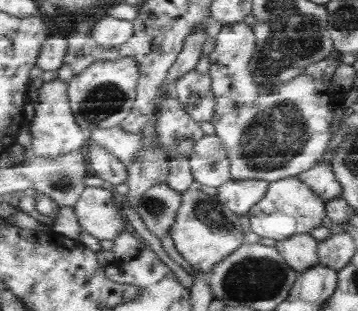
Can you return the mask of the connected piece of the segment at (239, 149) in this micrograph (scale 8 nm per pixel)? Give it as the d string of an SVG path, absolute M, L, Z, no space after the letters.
M244 21L225 24L215 42L208 72L217 102L211 124L227 148L233 178L272 183L314 168L327 153L333 136L330 128L335 109L331 101L337 91L330 82L340 66L342 53L335 50L327 59L310 65L296 80L270 90L257 83L252 74L250 64L257 46L252 25Z

